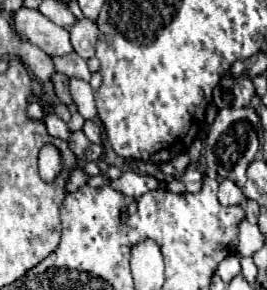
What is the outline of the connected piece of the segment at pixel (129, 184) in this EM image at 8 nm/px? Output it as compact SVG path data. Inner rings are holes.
M127 171L119 179L111 181L111 187L115 191L125 191L125 193L129 193L129 195L138 199L139 195L143 195L151 189L159 189L159 181L151 175L141 175L137 171Z

